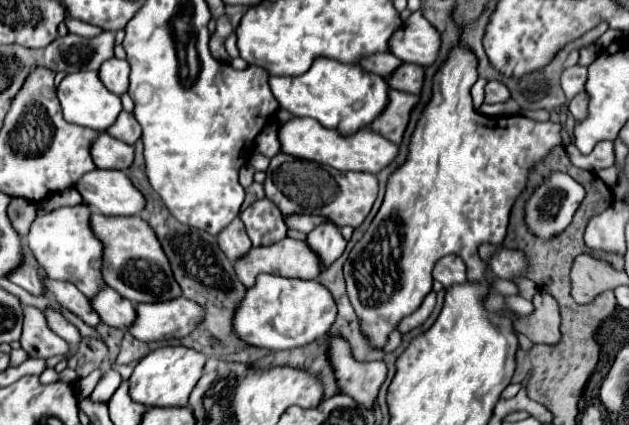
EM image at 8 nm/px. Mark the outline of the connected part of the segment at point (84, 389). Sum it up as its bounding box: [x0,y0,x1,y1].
[76,368,104,400]

